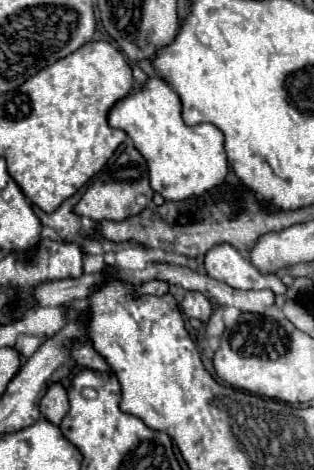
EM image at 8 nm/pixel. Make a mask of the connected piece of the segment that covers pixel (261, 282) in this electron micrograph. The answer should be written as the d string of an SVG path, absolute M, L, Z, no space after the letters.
M216 245L206 253L206 273L234 289L272 289L276 295L286 295L286 285L276 277L262 277L252 263L248 263L232 245Z

